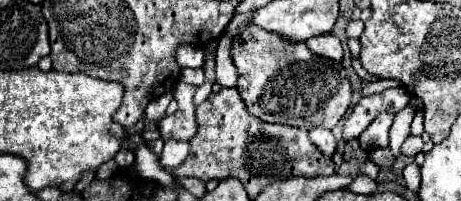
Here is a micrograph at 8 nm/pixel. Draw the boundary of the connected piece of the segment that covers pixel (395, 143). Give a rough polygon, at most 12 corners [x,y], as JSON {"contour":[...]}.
{"contour":[[406,106],[394,116],[390,128],[390,148],[400,156],[400,144],[410,134],[414,106]]}

